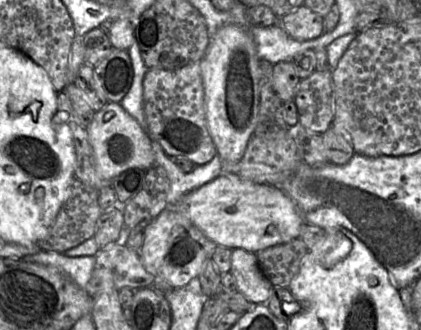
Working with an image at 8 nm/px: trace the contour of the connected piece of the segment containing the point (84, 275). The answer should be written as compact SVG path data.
M40 250L36 254L27 255L23 260L55 267L85 289L95 268L95 256L69 257L67 251L57 253Z

